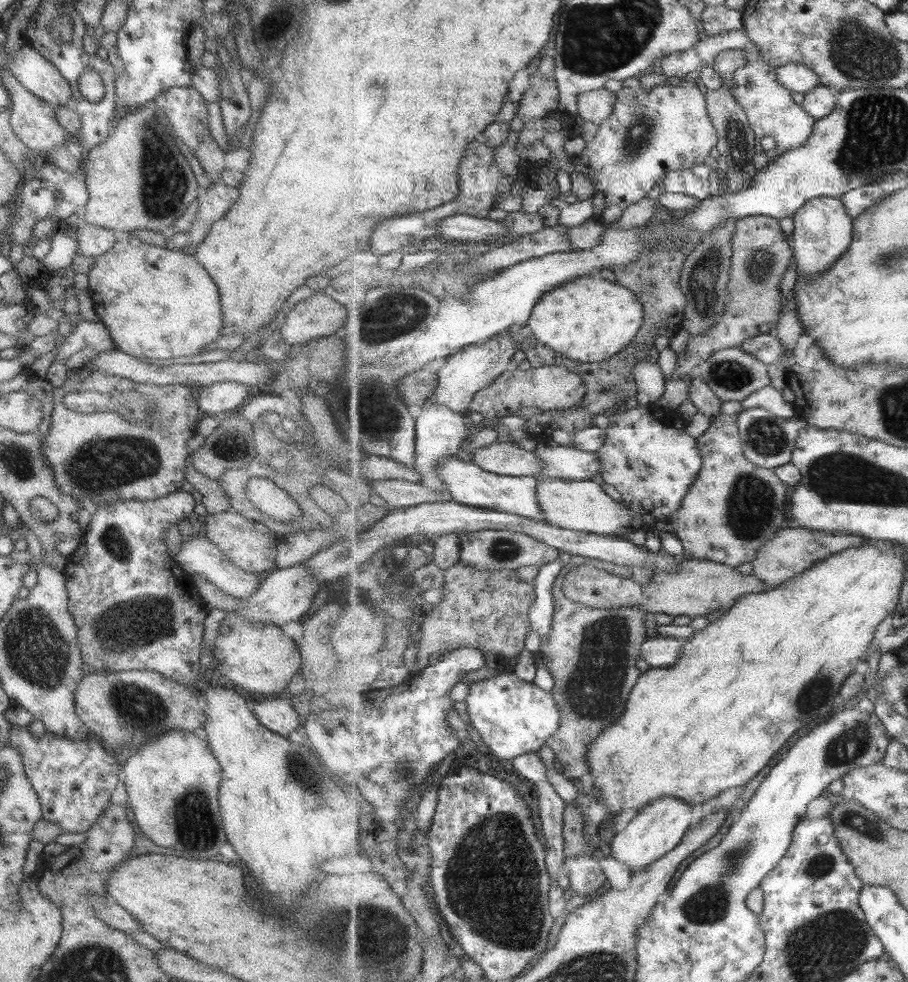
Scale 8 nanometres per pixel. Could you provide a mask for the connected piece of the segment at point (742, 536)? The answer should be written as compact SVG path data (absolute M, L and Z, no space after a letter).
M738 414L721 415L710 421L709 428L697 438L704 457L704 468L683 499L680 510L669 520L684 550L681 556L697 560L710 560L731 567L757 560L759 550L767 541L777 537L785 523L787 486L773 469L756 466L744 456L744 444L738 425Z

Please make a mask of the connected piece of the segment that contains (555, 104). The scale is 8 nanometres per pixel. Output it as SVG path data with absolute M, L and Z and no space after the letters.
M536 73L531 78L529 90L523 94L517 110L523 125L533 120L543 119L550 114L558 113L560 100L559 85L554 77L543 77Z

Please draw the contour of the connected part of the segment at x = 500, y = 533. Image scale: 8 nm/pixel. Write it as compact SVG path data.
M485 530L477 533L459 534L460 560L471 567L482 570L515 570L521 566L537 566L559 560L559 549L545 544L523 532L513 530Z

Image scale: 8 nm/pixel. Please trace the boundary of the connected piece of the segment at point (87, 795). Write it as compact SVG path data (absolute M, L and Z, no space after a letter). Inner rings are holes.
M11 725L7 746L15 749L21 755L25 776L40 801L42 819L54 823L63 833L86 832L108 806L111 792L115 790L118 781L116 771L119 763L115 754L105 751L95 736L67 739L46 730L41 738L35 738L35 736L31 736L26 727Z

